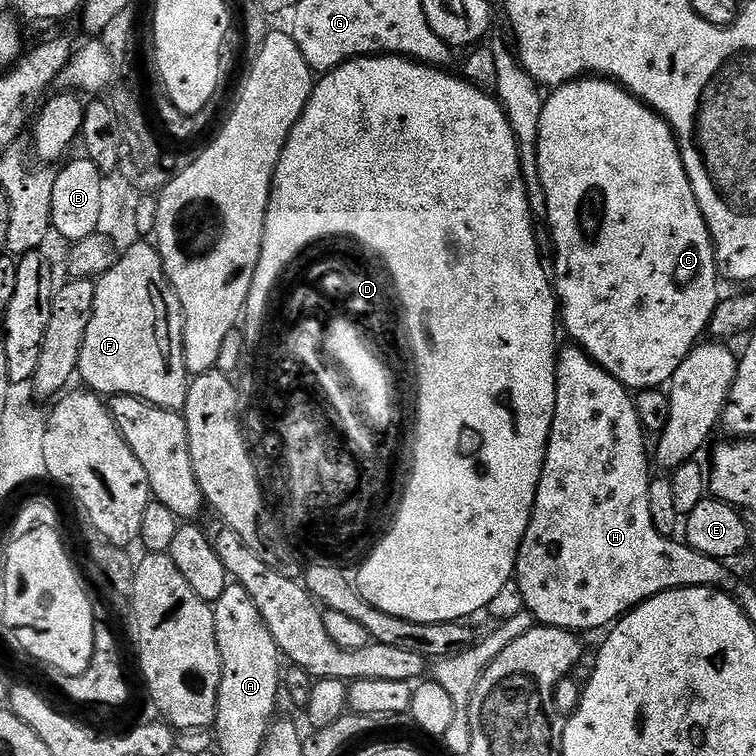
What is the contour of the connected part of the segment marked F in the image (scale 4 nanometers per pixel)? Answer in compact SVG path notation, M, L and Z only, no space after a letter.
M136 242L128 253L121 255L106 275L99 277L95 281L96 297L93 302L93 316L90 318L90 326L86 329L85 340L81 343L81 358L79 364L78 376L84 379L89 389L97 394L103 394L105 397L113 396L133 396L142 398L150 402L156 408L170 408L173 410L183 409L186 398L188 397L188 385L190 383L190 373L186 366L184 357L184 311L182 306L176 303L176 292L172 288L171 282L164 273L164 263L160 257L159 251L151 243Z

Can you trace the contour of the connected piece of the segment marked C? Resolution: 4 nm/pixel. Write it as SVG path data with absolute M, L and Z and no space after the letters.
M581 78L562 84L547 93L543 101L537 138L537 168L540 171L541 184L545 190L546 218L552 227L552 244L556 247L556 272L554 268L554 291L558 301L558 316L562 328L573 336L575 343L588 353L590 359L605 368L618 383L629 390L660 388L667 385L672 375L682 366L682 362L693 348L701 343L708 332L708 323L722 297L718 287L718 269L716 251L710 230L706 226L706 218L698 206L698 198L694 198L694 190L690 186L690 178L684 169L680 157L680 145L672 128L652 108L629 94L614 80L603 78Z

